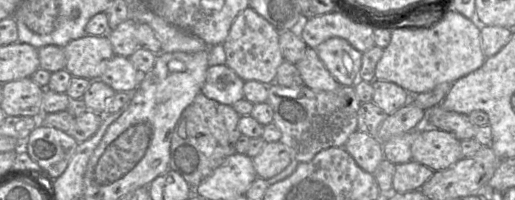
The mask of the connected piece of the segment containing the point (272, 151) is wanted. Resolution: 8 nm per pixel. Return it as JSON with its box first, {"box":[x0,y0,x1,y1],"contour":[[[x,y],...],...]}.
{"box":[252,141,292,180],"contour":[[[281,141],[267,143],[262,151],[252,158],[257,177],[265,180],[282,172],[292,160],[288,147]]]}

